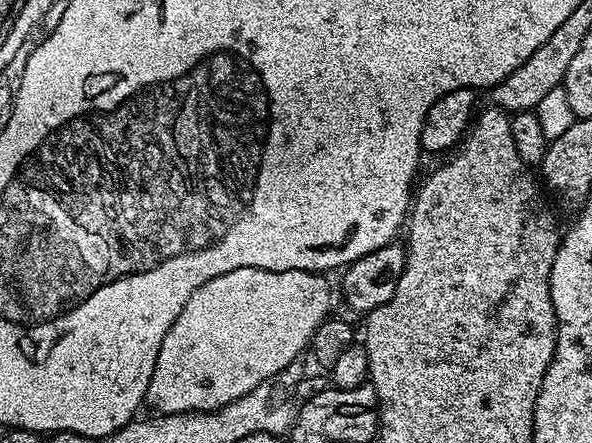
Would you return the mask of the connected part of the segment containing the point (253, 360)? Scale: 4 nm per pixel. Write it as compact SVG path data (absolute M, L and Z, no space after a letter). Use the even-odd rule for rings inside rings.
M241 268L240 270L228 270L228 274L220 274L208 282L204 282L204 286L200 286L200 290L196 290L196 294L192 294L192 298L188 298L188 302L184 302L184 310L180 310L176 322L172 322L168 334L164 334L164 342L160 346L160 354L156 358L156 370L152 370L152 378L146 391L145 403L151 404L158 411L155 413L162 416L179 416L185 412L216 412L219 408L244 398L244 394L256 390L256 386L260 386L260 382L270 380L276 374L280 374L299 359L298 355L301 352L305 353L309 349L310 339L316 326L320 326L320 322L331 315L330 284L326 280L329 279L325 275L304 270L280 270L277 272L259 268Z

